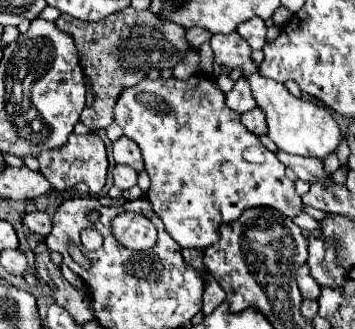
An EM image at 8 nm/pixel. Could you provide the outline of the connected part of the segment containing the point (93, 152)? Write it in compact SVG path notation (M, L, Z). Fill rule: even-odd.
M72 134L66 146L62 150L46 150L38 156L40 172L48 178L48 182L58 188L60 192L74 188L78 182L84 182L90 188L90 194L96 196L104 184L106 184L106 170L108 170L108 158L106 158L106 146L96 134Z

